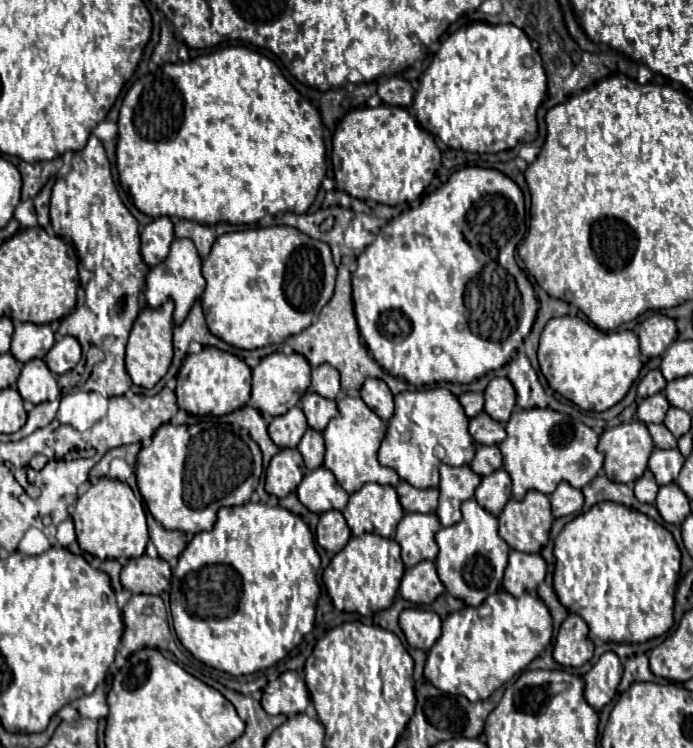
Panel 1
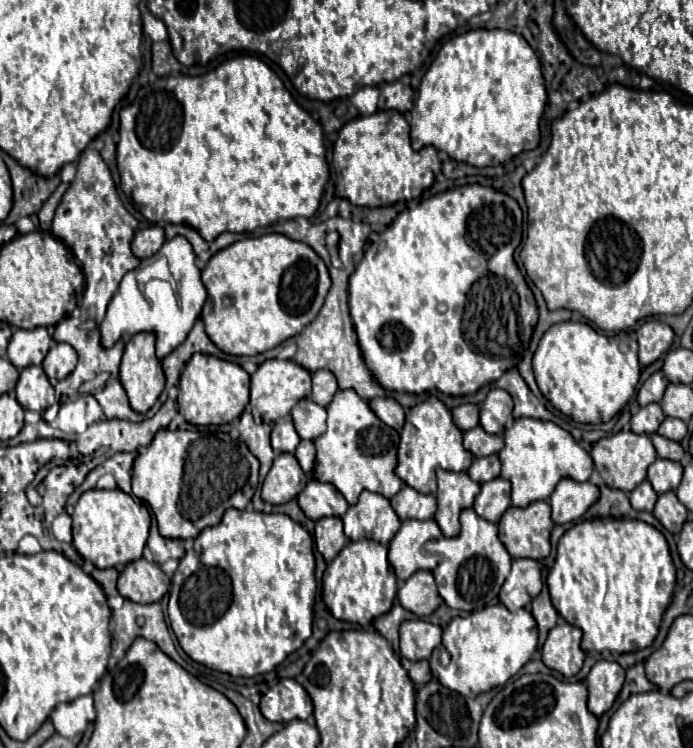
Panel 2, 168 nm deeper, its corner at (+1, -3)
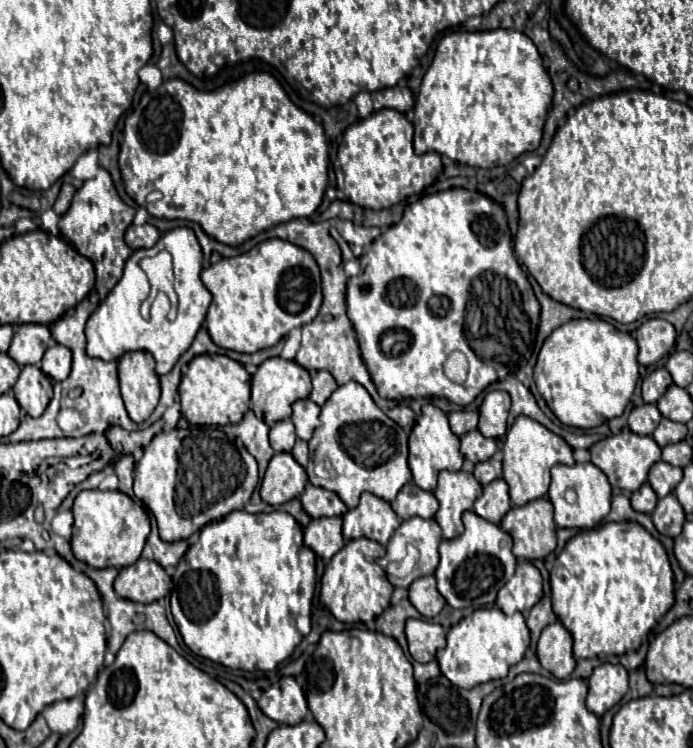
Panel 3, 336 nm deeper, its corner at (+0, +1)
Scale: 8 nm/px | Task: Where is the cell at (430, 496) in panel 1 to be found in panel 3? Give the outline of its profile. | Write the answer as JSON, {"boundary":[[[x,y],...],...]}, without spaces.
{"boundary":[[[406,483],[398,497],[392,501],[392,509],[400,519],[410,519],[410,517],[422,517],[422,519],[432,519],[434,513],[438,511],[438,499],[430,491],[418,489],[414,483]]]}

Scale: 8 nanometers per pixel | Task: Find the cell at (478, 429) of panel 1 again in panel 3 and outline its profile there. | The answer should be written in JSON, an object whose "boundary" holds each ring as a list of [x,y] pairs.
{"boundary":[[[474,429],[474,431],[470,431],[470,433],[464,433],[464,435],[460,437],[460,441],[462,441],[462,447],[460,447],[462,455],[464,455],[466,459],[470,459],[472,463],[486,461],[486,459],[490,459],[490,457],[498,451],[496,439],[484,437],[478,429]]]}

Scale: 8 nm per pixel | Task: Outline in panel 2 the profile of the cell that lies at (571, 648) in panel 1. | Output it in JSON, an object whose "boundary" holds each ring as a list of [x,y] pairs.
{"boundary":[[[559,623],[553,627],[547,635],[547,641],[543,643],[541,655],[543,663],[561,673],[563,677],[573,677],[579,673],[585,653],[581,651],[581,629],[569,625],[569,623]]]}

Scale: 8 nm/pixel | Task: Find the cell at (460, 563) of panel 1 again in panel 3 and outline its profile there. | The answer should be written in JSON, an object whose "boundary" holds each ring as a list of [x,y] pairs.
{"boundary":[[[474,511],[464,513],[464,533],[440,543],[440,565],[436,567],[438,591],[450,607],[480,609],[494,605],[498,589],[514,575],[516,557],[512,555],[512,541],[498,525],[478,517]]]}

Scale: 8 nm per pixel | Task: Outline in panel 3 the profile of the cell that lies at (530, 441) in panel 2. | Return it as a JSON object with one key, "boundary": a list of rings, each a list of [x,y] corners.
{"boundary":[[[526,415],[516,417],[514,425],[506,433],[502,453],[504,453],[502,459],[504,481],[510,485],[510,499],[514,505],[526,505],[538,497],[544,497],[550,487],[550,469],[556,463],[566,463],[566,465],[576,463],[572,455],[572,447],[562,437],[554,435],[544,425],[540,425],[538,421]]]}

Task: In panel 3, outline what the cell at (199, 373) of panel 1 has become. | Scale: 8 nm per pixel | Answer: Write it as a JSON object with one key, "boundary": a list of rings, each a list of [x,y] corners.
{"boundary":[[[198,355],[190,361],[178,387],[182,413],[192,425],[238,423],[250,407],[250,373],[224,355]]]}

